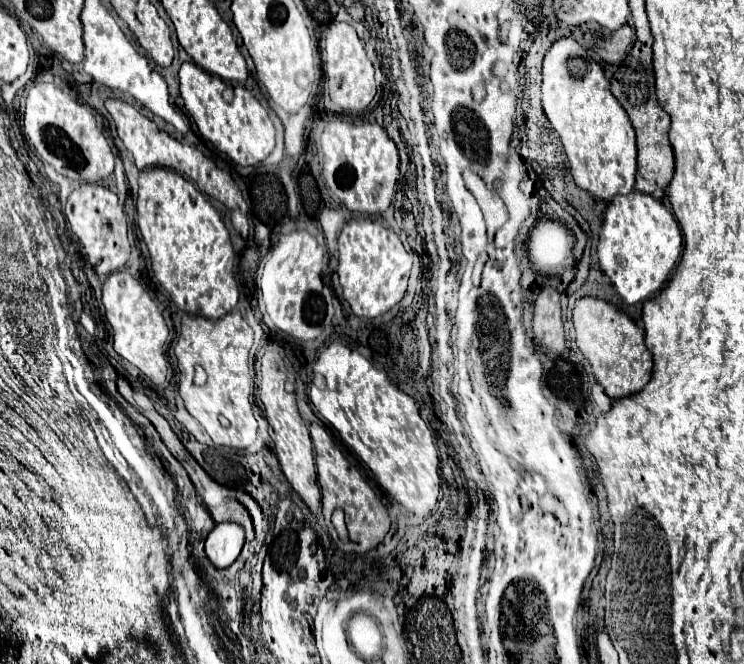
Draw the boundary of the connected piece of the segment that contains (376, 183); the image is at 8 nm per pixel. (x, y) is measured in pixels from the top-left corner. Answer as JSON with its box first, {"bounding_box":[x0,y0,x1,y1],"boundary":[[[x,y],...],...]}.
{"bounding_box":[320,120,400,214],"boundary":[[[346,120],[330,122],[320,138],[322,144],[322,176],[328,190],[352,212],[380,214],[384,212],[400,180],[398,150],[378,124],[354,124]]]}

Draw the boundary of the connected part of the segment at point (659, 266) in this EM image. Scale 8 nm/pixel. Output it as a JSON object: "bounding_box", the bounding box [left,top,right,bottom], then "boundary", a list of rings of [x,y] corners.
{"bounding_box":[596,190,682,304],"boundary":[[[632,190],[628,196],[612,198],[608,204],[596,252],[602,272],[610,276],[624,302],[636,304],[666,286],[682,252],[682,232],[674,214],[662,202]]]}

